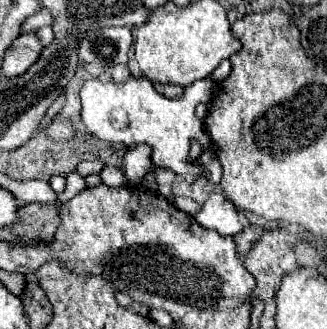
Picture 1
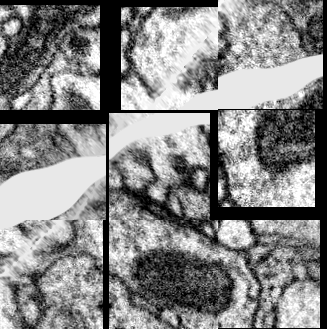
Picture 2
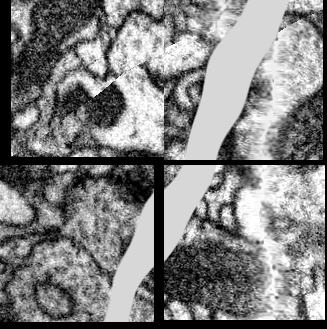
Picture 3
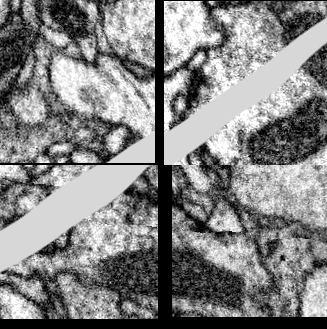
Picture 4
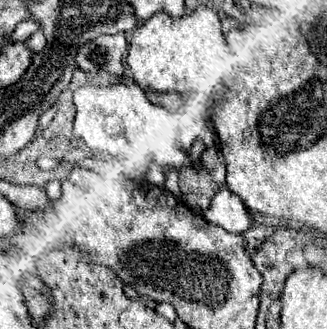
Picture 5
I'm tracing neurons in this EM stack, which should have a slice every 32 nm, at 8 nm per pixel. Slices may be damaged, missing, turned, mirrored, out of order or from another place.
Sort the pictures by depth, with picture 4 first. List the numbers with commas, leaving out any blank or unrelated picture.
4, 1, 5, 2, 3

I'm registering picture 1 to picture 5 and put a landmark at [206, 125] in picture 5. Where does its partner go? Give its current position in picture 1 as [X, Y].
[202, 132]

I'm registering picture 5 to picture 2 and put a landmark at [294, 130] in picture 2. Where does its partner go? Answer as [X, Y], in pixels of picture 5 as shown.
[295, 122]

